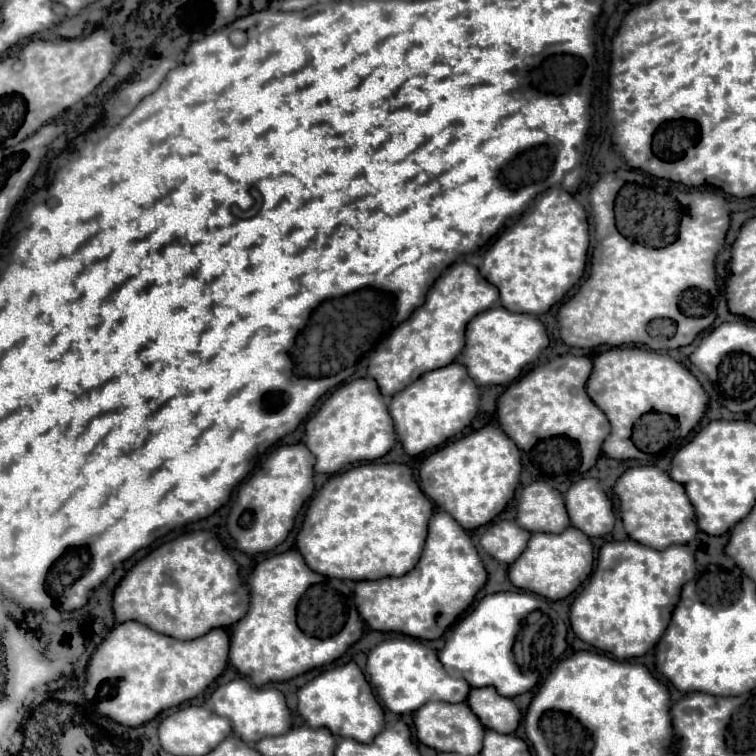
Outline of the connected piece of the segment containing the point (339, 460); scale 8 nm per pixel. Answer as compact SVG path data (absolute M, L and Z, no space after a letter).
M371 376L340 385L326 396L323 406L305 426L303 442L315 456L315 472L333 474L347 464L371 462L385 456L395 444L395 426L387 410L387 400Z

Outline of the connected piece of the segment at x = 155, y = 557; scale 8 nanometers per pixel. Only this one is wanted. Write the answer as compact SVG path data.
M193 532L179 536L171 542L161 544L151 554L147 554L141 562L137 562L119 586L113 592L113 612L117 622L135 620L141 622L161 634L179 638L179 640L193 640L203 636L213 628L229 628L237 620L241 620L249 608L249 590L239 578L239 566L231 558L231 554L219 542L215 550L207 550L205 542L211 534L207 532Z

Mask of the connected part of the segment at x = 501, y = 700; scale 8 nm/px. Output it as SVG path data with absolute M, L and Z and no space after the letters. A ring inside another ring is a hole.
M473 688L469 692L467 704L489 730L513 734L521 722L521 712L515 700L497 694L495 688Z

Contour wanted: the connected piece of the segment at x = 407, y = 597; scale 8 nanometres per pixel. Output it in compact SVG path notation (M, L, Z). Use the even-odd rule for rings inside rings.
M445 510L433 514L419 564L405 576L363 580L355 586L355 604L363 622L379 632L399 632L421 640L441 638L447 626L485 586L487 570L471 536Z

